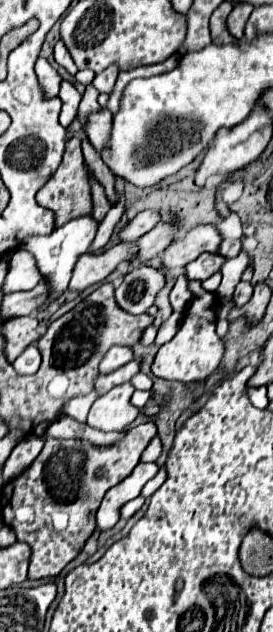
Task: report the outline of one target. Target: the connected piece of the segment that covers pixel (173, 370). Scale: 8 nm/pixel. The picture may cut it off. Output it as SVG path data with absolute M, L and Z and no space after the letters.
M190 281L188 283L192 297L190 307L186 309L180 329L176 331L174 339L162 345L154 362L151 372L162 379L174 379L174 381L196 381L196 379L206 379L210 373L214 373L224 357L224 341L216 335L216 295L208 293L200 281Z

